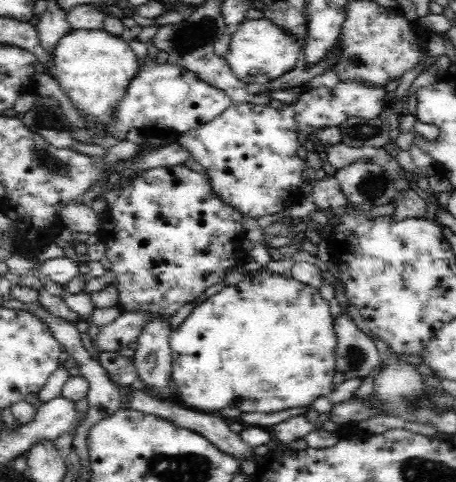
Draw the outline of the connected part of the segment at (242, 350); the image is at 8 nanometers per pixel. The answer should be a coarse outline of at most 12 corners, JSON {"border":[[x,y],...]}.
{"border":[[267,270],[168,337],[180,404],[272,414],[330,397],[319,288]]}

